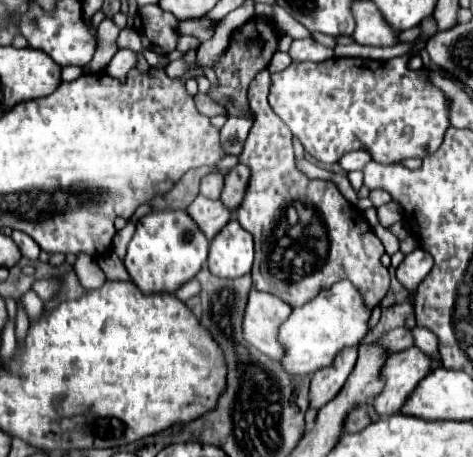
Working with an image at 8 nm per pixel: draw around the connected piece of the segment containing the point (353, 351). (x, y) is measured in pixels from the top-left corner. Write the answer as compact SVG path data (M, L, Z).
M345 347L343 351L337 353L331 367L319 369L311 375L311 389L309 389L311 407L315 409L323 407L341 391L341 387L345 385L347 377L355 367L355 361L357 361L357 347Z

